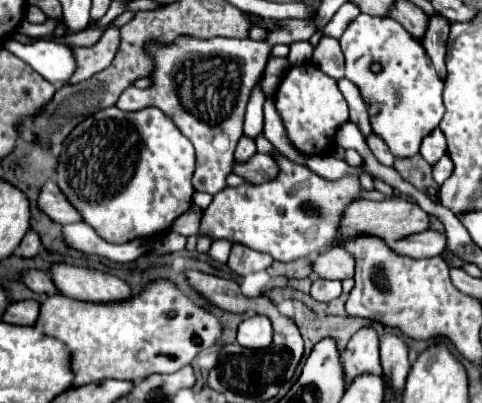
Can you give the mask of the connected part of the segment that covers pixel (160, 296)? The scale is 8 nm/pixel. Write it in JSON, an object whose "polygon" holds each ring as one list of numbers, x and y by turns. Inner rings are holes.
{"polygon":[[171,281,151,283,141,295,131,301,111,303,111,305,91,305,83,301,69,299,65,295,51,295,41,303,39,317,33,325,43,335,59,339,69,345,71,351,71,387,81,387,89,383,99,383,105,379,119,381,143,381,153,373,175,373,189,365,191,359,201,351,211,347,221,335,221,323,207,309,191,303,181,291,175,289]]}

